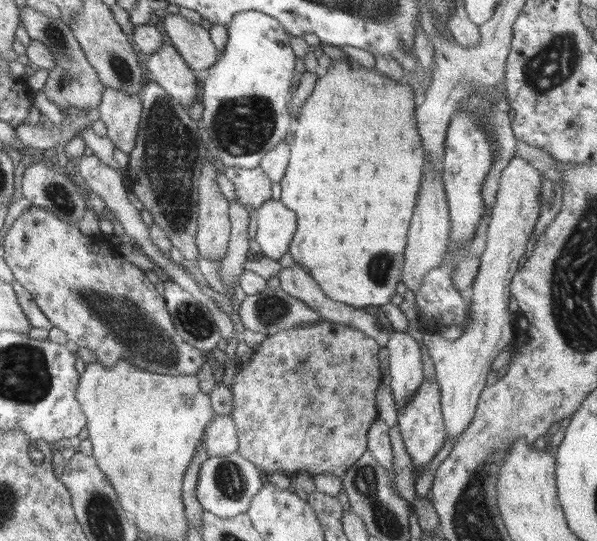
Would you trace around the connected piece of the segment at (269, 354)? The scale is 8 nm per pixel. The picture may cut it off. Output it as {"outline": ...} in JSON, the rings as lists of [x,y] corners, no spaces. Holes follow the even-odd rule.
{"outline":[[[322,319],[317,323],[306,324],[305,326],[298,326],[289,330],[280,330],[273,336],[265,337],[260,346],[255,349],[254,357],[250,361],[242,361],[242,363],[238,364],[238,369],[233,379],[234,383],[231,390],[234,404],[230,418],[234,421],[237,430],[238,454],[245,459],[249,459],[260,472],[264,472],[267,475],[283,473],[292,477],[299,472],[305,471],[313,476],[333,474],[333,476],[343,478],[349,468],[353,467],[355,462],[361,459],[361,455],[367,451],[369,427],[378,418],[375,395],[383,377],[381,369],[379,369],[379,359],[377,358],[379,348],[378,342],[368,334],[361,332],[361,330]],[[327,407],[329,407],[329,418],[331,416],[337,416],[337,420],[341,418],[341,426],[339,426],[337,432],[357,432],[357,434],[327,434]]]}

